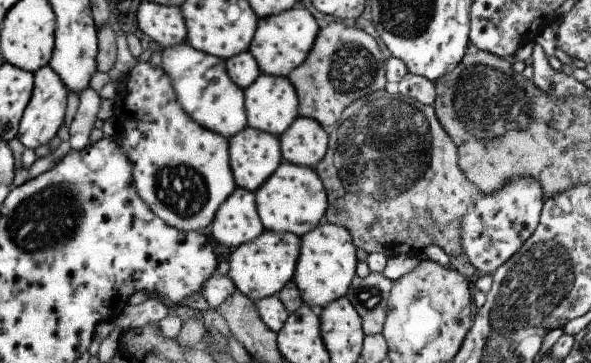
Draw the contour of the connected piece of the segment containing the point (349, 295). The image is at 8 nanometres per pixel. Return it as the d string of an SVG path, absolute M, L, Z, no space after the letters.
M370 273L364 279L354 277L350 287L346 289L344 297L358 313L364 336L381 334L391 287L390 279L386 279L381 273Z

